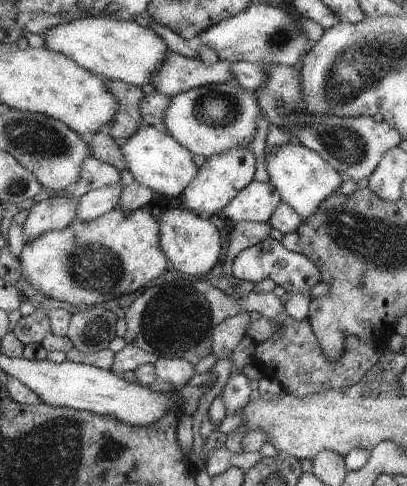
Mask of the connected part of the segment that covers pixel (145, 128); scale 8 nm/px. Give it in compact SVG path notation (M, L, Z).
M143 124L138 132L121 142L123 158L127 161L127 170L139 184L150 188L155 193L165 196L179 196L185 192L190 182L198 173L193 155L178 139L173 138L167 131L156 126Z

